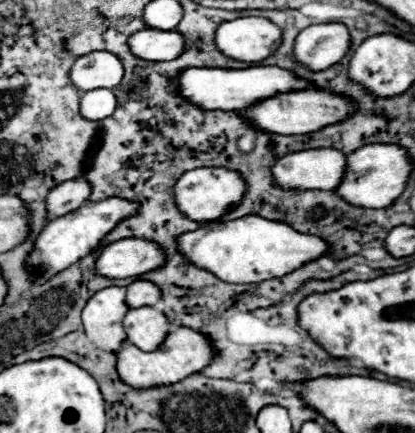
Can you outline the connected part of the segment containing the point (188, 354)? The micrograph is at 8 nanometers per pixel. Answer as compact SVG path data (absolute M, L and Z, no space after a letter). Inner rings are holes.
M177 327L169 333L165 343L157 351L151 351L151 353L125 343L121 351L117 353L117 371L119 371L119 377L127 385L143 389L143 387L177 383L193 373L201 373L201 369L205 369L209 361L213 361L213 345L209 345L209 337L189 327Z

